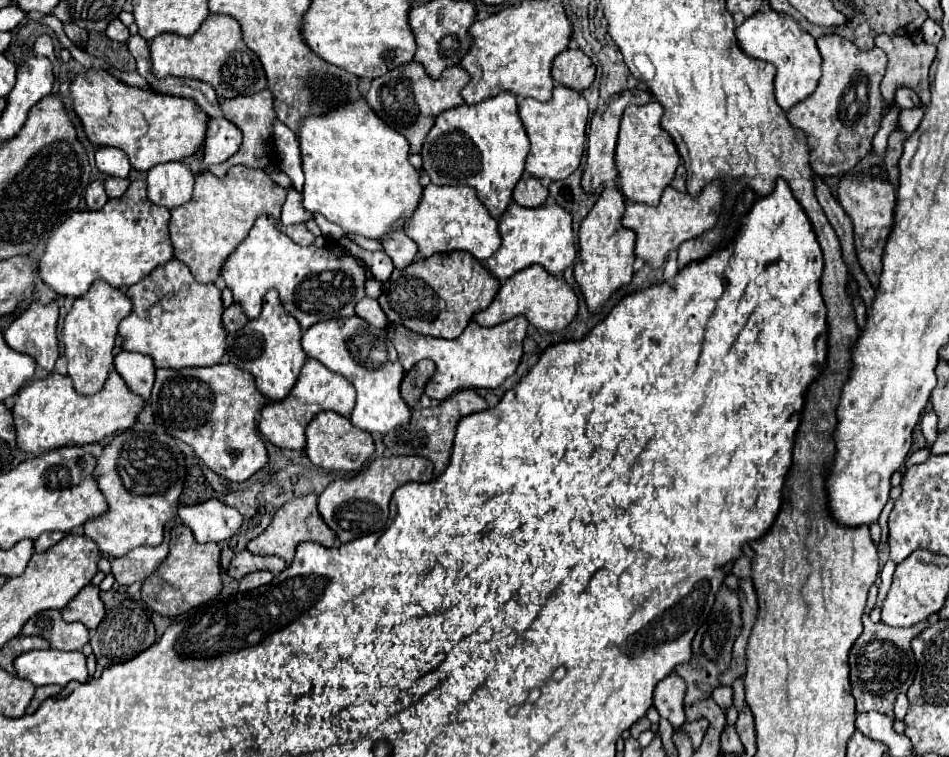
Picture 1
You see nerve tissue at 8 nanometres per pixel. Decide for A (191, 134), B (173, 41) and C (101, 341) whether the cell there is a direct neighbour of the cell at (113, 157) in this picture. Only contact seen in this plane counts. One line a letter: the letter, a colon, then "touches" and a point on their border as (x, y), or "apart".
A: touches (119, 149)
B: apart
C: apart

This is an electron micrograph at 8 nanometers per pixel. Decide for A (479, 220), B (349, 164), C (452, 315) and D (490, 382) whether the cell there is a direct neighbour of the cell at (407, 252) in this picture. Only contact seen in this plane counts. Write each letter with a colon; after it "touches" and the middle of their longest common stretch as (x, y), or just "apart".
A: touches (412, 240)
B: touches (391, 232)
C: touches (408, 265)
D: apart

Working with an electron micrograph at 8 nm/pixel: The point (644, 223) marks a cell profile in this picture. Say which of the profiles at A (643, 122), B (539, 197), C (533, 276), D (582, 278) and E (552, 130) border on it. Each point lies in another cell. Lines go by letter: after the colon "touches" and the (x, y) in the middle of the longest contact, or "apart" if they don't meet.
A: touches (653, 204)
B: apart
C: apart
D: touches (629, 228)
E: apart

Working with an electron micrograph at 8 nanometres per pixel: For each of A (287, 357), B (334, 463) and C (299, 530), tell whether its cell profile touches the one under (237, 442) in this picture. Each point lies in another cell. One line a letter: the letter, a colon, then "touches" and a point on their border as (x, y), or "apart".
A: touches (252, 378)
B: apart
C: apart

